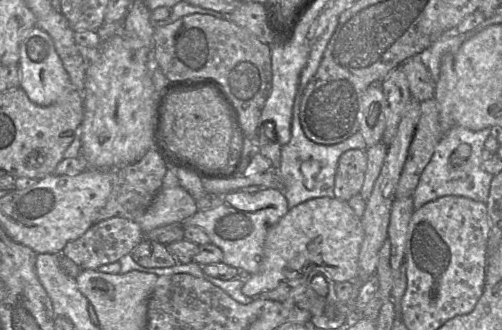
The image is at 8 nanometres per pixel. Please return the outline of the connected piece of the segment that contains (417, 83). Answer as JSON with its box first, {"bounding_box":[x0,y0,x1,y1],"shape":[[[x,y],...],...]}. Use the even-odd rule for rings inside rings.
{"bounding_box":[398,56,436,102],"shape":[[[419,56],[409,58],[398,67],[407,78],[412,98],[419,102],[434,98],[436,82]]]}

